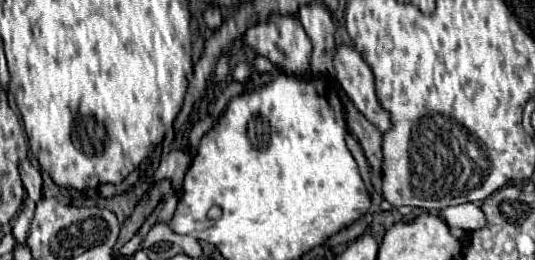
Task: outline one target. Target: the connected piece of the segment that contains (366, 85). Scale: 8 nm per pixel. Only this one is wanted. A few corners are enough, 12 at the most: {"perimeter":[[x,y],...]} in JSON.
{"perimeter":[[357,50],[335,52],[337,82],[381,132],[391,116],[375,94],[371,68]]}

